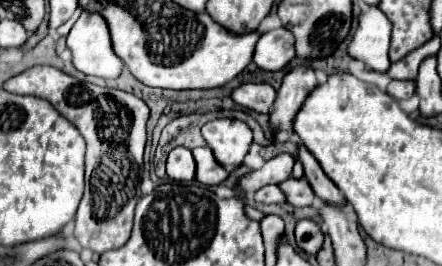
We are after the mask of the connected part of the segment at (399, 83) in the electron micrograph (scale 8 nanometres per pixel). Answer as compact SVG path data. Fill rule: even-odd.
M390 80L390 84L388 84L388 94L392 94L394 98L398 98L398 100L406 100L406 98L410 98L412 94L414 94L414 82L412 80Z

